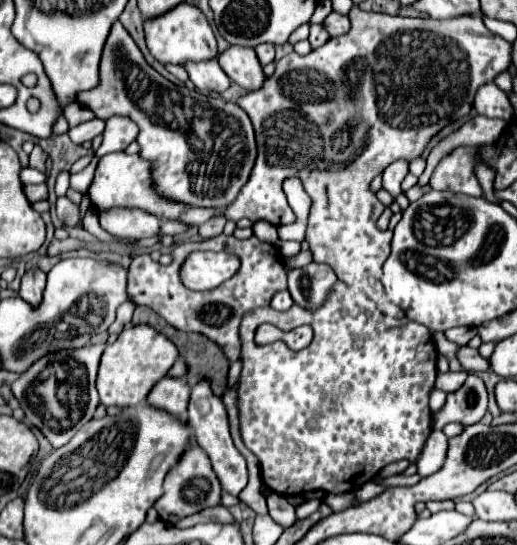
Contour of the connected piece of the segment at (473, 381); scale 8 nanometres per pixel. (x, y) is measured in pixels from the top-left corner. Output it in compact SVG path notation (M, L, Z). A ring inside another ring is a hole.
M469 373L465 385L447 395L445 407L433 415L433 429L443 429L451 421L459 421L463 425L477 423L487 411L487 391L481 377Z

